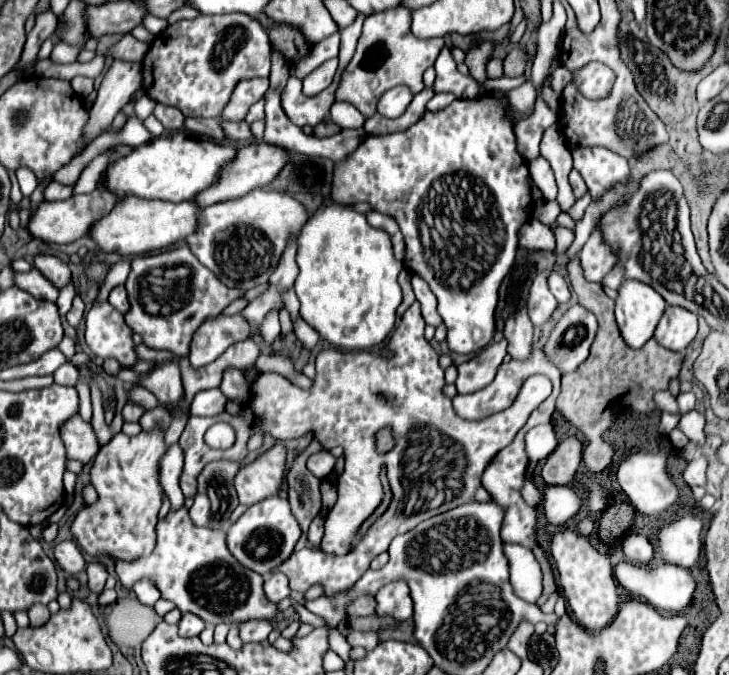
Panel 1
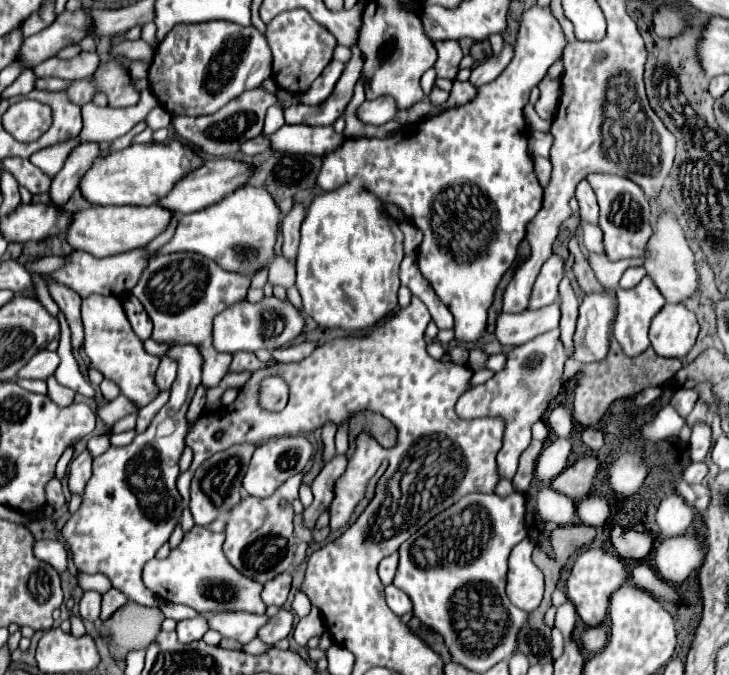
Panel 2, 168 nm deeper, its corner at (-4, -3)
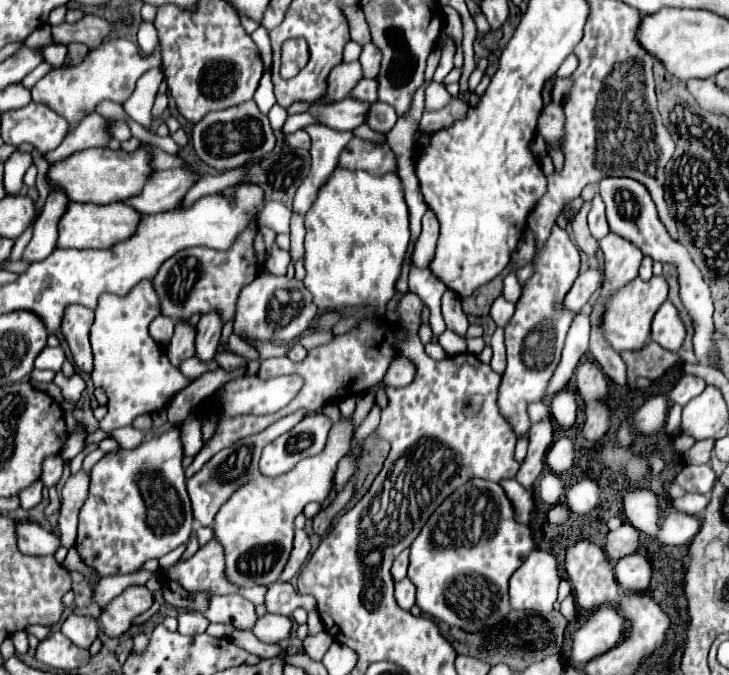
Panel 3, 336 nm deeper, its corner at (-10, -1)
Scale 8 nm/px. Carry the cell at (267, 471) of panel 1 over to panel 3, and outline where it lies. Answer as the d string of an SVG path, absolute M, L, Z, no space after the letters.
M319 412L305 416L289 434L279 436L263 448L259 470L263 476L275 478L289 472L297 462L317 456L325 450L331 422Z

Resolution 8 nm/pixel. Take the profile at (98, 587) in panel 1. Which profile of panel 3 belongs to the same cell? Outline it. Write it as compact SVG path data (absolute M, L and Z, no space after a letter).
M69 614L67 620L61 626L61 632L75 642L77 646L89 648L91 642L95 640L97 632L99 632L99 624L95 618L91 616L77 616L77 614Z

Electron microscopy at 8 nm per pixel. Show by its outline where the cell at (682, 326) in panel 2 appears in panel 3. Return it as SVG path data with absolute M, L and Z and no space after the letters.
M669 300L663 302L651 324L651 340L661 344L669 352L677 352L683 346L685 334L687 328L679 318L677 308Z

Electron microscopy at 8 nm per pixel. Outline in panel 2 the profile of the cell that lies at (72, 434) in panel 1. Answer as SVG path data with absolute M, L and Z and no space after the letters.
M81 452L71 464L69 464L69 492L71 494L83 494L87 480L91 478L91 456L89 452Z

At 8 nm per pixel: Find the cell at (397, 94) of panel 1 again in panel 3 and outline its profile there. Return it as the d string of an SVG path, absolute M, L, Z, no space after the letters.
M345 98L343 102L335 104L323 104L323 106L311 106L309 112L319 118L321 124L335 128L335 130L355 130L357 126L367 122L371 104L355 100L355 98Z

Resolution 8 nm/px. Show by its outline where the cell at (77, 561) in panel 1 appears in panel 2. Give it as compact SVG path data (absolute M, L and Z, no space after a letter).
M35 540L33 554L39 560L51 564L59 574L67 570L69 554L67 554L67 548L63 546L63 542L59 542L59 540Z

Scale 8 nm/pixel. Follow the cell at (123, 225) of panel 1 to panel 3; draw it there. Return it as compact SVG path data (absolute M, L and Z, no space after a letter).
M69 202L67 214L63 214L59 222L59 248L111 248L127 238L131 238L139 224L143 220L143 214L133 210L131 206L123 202L99 206L99 204L81 204L81 202Z

